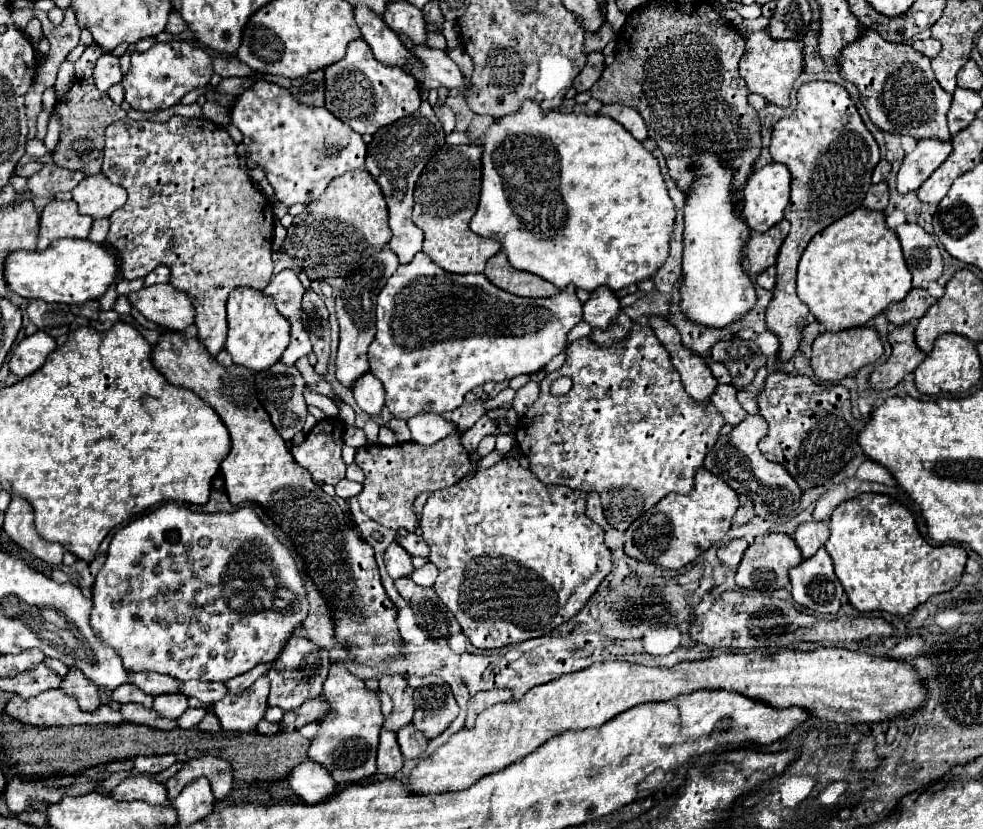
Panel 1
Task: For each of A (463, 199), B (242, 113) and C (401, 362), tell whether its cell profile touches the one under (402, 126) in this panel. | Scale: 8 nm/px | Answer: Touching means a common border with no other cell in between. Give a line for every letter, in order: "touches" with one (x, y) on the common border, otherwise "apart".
A: touches (413, 197)
B: touches (365, 155)
C: touches (412, 258)

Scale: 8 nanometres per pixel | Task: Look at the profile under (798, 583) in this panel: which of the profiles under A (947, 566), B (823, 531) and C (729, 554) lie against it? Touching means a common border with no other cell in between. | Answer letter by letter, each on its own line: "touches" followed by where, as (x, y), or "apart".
A: touches (835, 573)
B: touches (815, 553)
C: apart

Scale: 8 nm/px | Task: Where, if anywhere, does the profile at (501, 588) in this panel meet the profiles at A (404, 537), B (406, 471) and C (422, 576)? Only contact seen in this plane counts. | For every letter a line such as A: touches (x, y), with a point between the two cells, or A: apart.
A: touches (425, 542)
B: touches (446, 487)
C: touches (436, 569)

